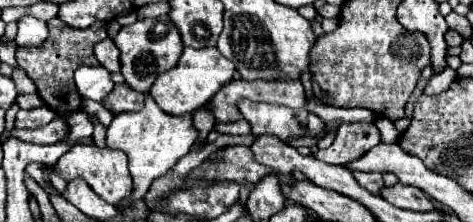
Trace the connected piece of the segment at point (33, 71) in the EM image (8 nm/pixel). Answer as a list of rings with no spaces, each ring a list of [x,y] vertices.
[[[52,18],[48,20],[48,38],[42,42],[42,46],[34,46],[34,48],[18,46],[16,62],[28,74],[28,78],[36,84],[40,98],[50,110],[54,112],[60,110],[60,114],[76,112],[76,110],[82,110],[82,96],[74,86],[74,72],[80,64],[98,66],[98,60],[94,56],[94,44],[98,44],[106,36],[108,34],[106,34],[104,22],[96,22],[92,24],[92,28],[76,30],[76,28],[68,28],[68,24],[60,22],[58,18]]]

